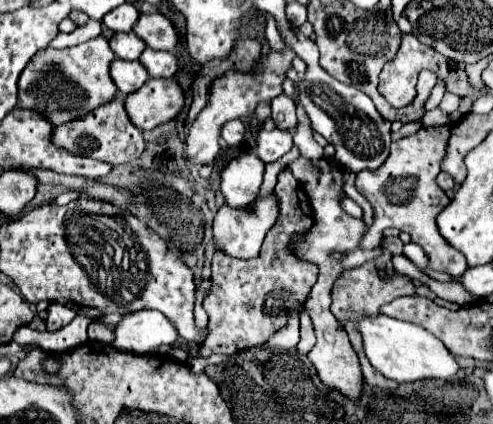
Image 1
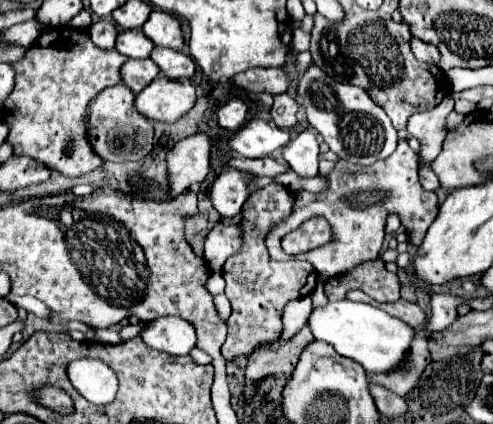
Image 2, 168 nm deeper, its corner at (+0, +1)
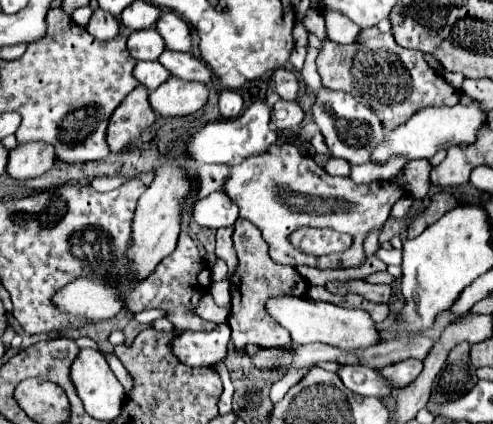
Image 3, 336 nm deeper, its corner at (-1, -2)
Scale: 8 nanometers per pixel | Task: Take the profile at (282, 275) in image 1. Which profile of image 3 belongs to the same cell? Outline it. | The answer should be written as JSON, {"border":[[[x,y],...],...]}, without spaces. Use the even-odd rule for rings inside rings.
{"border":[[[238,218],[234,224],[234,250],[238,254],[238,266],[230,280],[230,294],[232,294],[232,308],[228,324],[232,328],[232,344],[238,352],[246,348],[246,344],[256,344],[264,348],[274,346],[286,346],[290,342],[290,334],[284,326],[280,326],[268,312],[266,302],[270,298],[282,298],[282,296],[296,296],[302,298],[308,294],[308,282],[298,274],[294,266],[280,266],[274,264],[268,256],[268,244],[260,236],[260,230],[248,222],[246,218]]]}

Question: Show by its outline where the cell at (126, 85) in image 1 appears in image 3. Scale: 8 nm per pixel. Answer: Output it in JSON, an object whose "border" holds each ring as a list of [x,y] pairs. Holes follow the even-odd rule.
{"border":[[[138,62],[132,74],[148,90],[156,90],[162,82],[170,78],[170,72],[160,62]]]}

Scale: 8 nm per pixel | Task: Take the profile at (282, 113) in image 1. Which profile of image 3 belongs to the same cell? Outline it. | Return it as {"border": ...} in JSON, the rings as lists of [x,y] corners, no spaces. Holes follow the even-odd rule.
{"border":[[[278,100],[272,108],[272,124],[278,130],[294,130],[300,126],[304,118],[302,108],[298,106],[296,100]]]}

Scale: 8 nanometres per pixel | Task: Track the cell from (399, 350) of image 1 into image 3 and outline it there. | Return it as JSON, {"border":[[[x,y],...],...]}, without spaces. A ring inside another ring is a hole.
{"border":[[[310,296],[304,298],[278,298],[268,304],[268,312],[292,334],[298,344],[322,342],[342,350],[366,350],[378,344],[378,330],[368,310],[342,308],[330,302],[316,302]]]}

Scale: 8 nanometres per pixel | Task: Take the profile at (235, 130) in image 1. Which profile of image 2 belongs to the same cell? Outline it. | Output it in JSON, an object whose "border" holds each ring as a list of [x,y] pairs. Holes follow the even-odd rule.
{"border":[[[231,99],[217,111],[217,115],[219,115],[219,125],[233,133],[245,123],[247,105],[241,99]]]}

